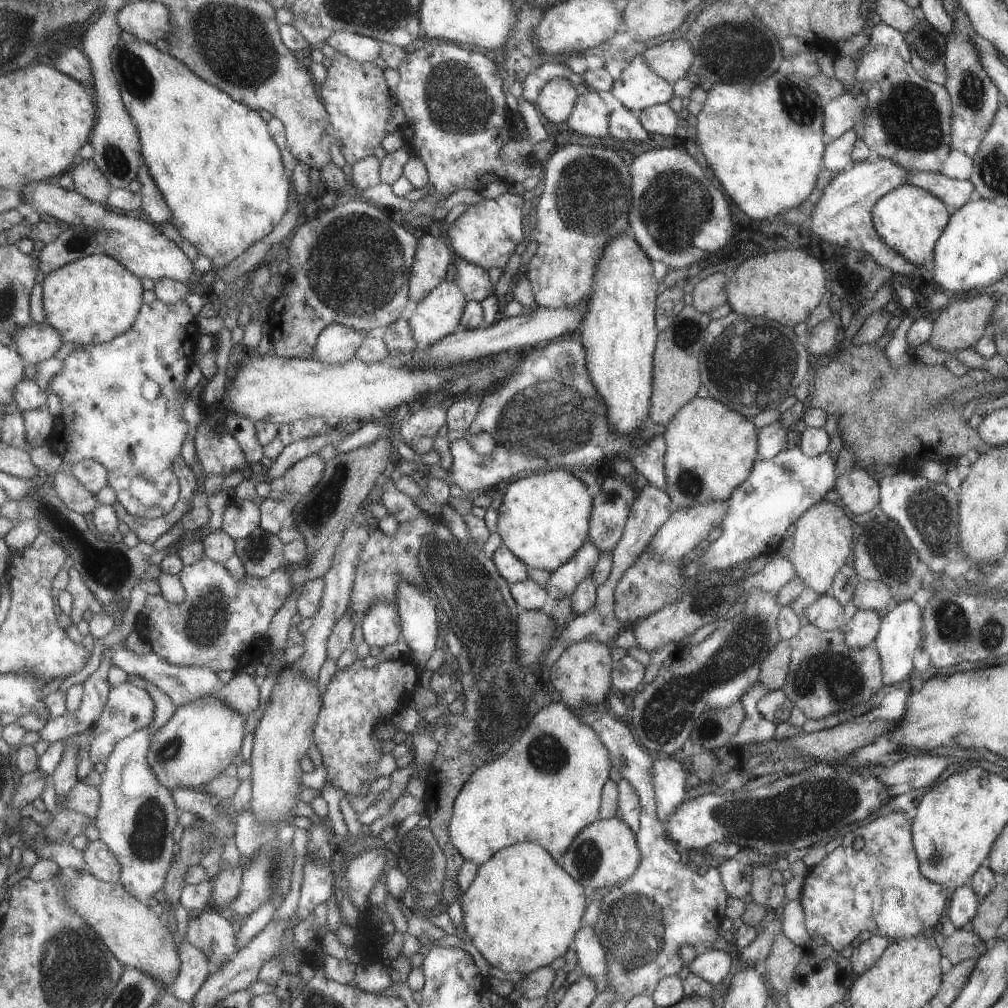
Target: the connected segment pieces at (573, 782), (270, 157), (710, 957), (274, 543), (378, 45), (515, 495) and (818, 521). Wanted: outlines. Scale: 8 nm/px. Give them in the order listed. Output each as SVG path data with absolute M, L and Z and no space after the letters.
M562 700L552 701L534 713L528 728L500 757L493 758L470 776L455 806L451 822L453 843L466 860L478 866L484 865L507 846L524 841L538 843L555 859L559 859L576 835L598 820L601 792L610 779L611 767L610 753L598 733Z
M126 36L113 50L112 58L118 80L121 82L126 106L141 131L145 164L149 166L156 184L160 187L166 202L173 210L174 218L172 223L182 231L184 237L198 247L201 254L208 256L213 261L214 269L223 269L231 265L248 249L252 249L257 242L268 237L281 224L282 219L289 213L291 200L295 197L292 174L286 168L284 154L281 146L278 146L276 139L273 137L269 122L262 118L259 111L250 108L246 103L238 101L225 90L218 88L214 83L208 82L197 72L194 72L185 62L182 62L170 52L162 52L154 43Z
M712 948L696 955L695 959L689 963L689 970L715 986L730 974L733 956L734 953L728 954Z
M258 527L247 539L237 541L237 555L242 558L248 574L256 578L266 578L287 562L285 544L277 534Z
M338 31L326 42L334 47L337 53L359 61L374 61L380 58L385 43L383 40L350 31Z
M556 468L541 473L521 476L512 480L506 488L502 505L499 507L497 532L503 545L491 555L500 576L509 585L526 580L530 568L542 569L553 573L565 562L568 562L578 549L588 540L589 520L593 509L593 498L588 493L588 485L567 471L567 468Z
M822 499L812 505L794 523L793 544L789 555L798 575L805 586L818 594L826 595L833 583L836 573L846 564L846 558L851 556L852 516L841 503L831 503Z

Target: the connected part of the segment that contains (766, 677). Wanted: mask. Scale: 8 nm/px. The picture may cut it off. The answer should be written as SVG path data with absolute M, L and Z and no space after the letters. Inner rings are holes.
M782 639L763 658L758 680L766 687L766 690L775 691L782 689L790 670L791 648L789 639Z

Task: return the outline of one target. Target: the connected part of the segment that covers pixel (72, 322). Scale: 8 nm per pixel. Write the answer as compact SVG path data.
M94 253L81 258L80 261L63 266L45 278L43 287L46 321L63 336L66 343L76 343L78 346L107 343L128 332L133 328L145 305L146 286L142 284L142 277L134 274L122 262L108 253Z

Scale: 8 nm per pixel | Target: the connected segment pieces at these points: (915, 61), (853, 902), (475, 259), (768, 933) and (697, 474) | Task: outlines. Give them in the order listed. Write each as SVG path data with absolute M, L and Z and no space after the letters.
M919 6L915 8L915 13L920 17L919 23L903 34L910 49L912 66L919 75L922 75L922 78L943 85L946 80L947 38L922 18L923 12Z
M904 813L886 814L848 836L843 834L842 844L809 869L799 900L812 937L824 938L840 953L862 930L891 941L935 931L946 908L948 892L945 886L920 874L911 832L911 821Z
M507 192L498 198L481 199L474 205L468 205L465 212L448 229L458 258L464 258L486 270L494 267L504 268L508 258L514 254L514 248L524 240L522 202L522 195Z
M773 911L770 915L772 921L768 922L768 926L757 934L757 937L748 946L735 950L737 956L744 961L744 965L761 968L765 958L769 955L775 936L781 931L777 915Z
M696 396L682 406L662 435L666 443L666 492L674 509L728 500L758 460L757 434L756 425L748 417L710 396Z

